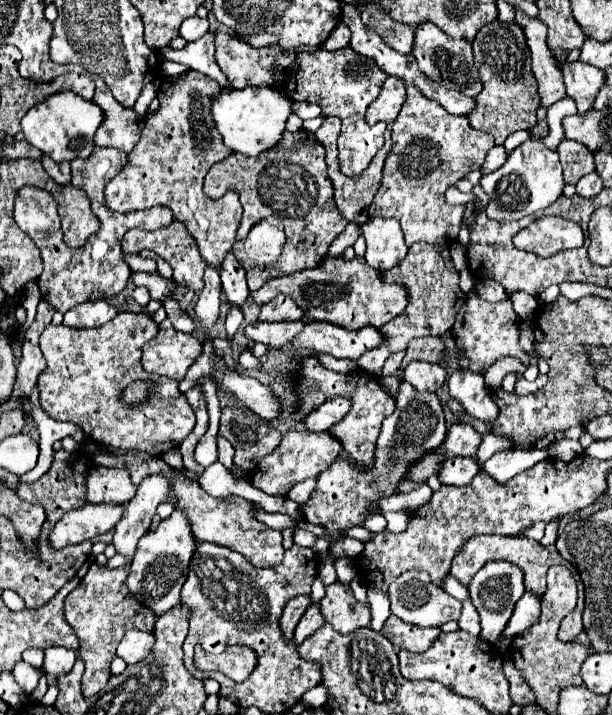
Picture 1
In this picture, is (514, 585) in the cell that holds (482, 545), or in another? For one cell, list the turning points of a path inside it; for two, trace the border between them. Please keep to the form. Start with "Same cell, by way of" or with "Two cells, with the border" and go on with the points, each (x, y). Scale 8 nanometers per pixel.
Two cells, with the border (467, 588), (472, 578), (474, 578), (484, 564), (494, 560), (503, 560), (516, 564), (516, 566), (522, 569), (525, 591)

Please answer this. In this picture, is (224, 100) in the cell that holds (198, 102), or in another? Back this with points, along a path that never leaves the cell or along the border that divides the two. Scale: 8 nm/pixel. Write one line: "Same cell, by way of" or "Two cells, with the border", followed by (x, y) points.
Two cells, with the border (218, 87), (217, 93), (212, 96), (209, 103), (209, 111), (212, 113), (225, 147), (228, 147), (231, 151)

